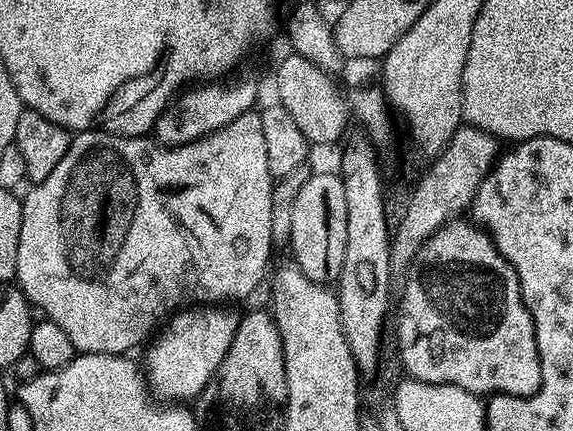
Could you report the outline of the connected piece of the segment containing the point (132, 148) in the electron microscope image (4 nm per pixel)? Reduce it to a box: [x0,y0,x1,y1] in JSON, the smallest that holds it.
[16,112,275,355]

